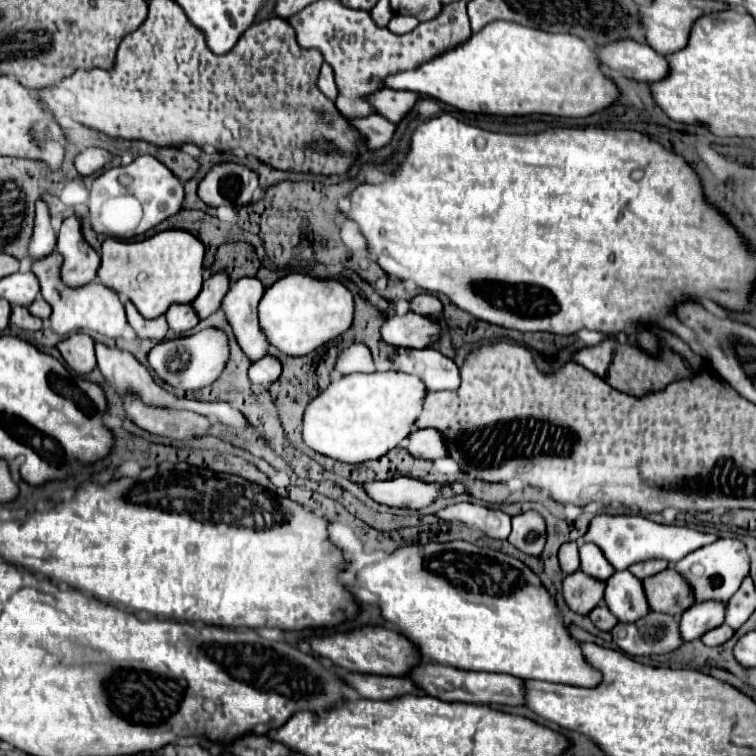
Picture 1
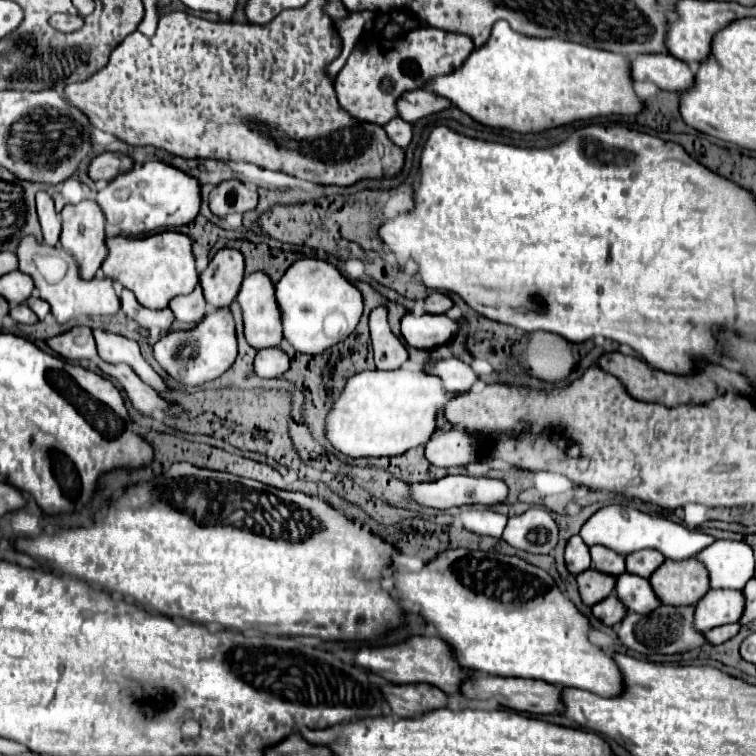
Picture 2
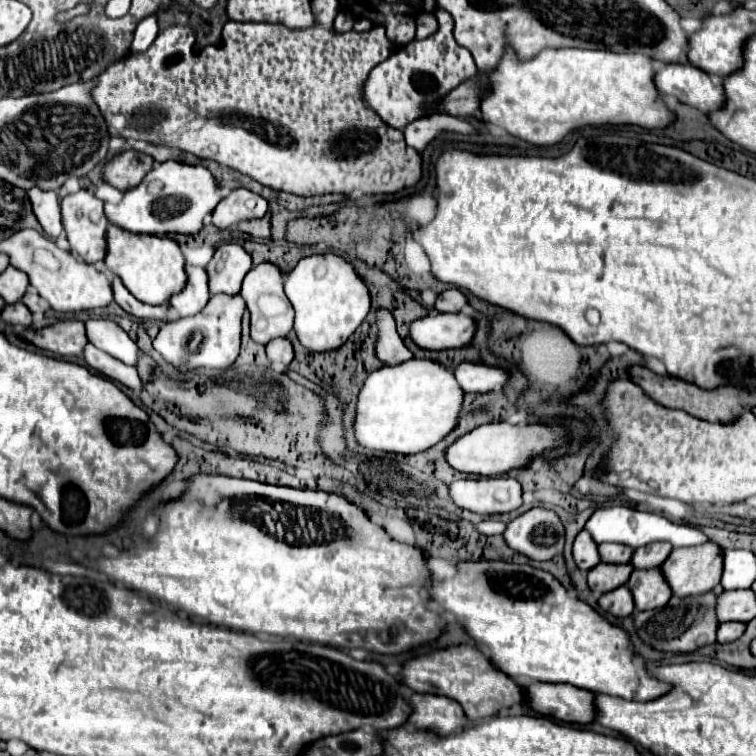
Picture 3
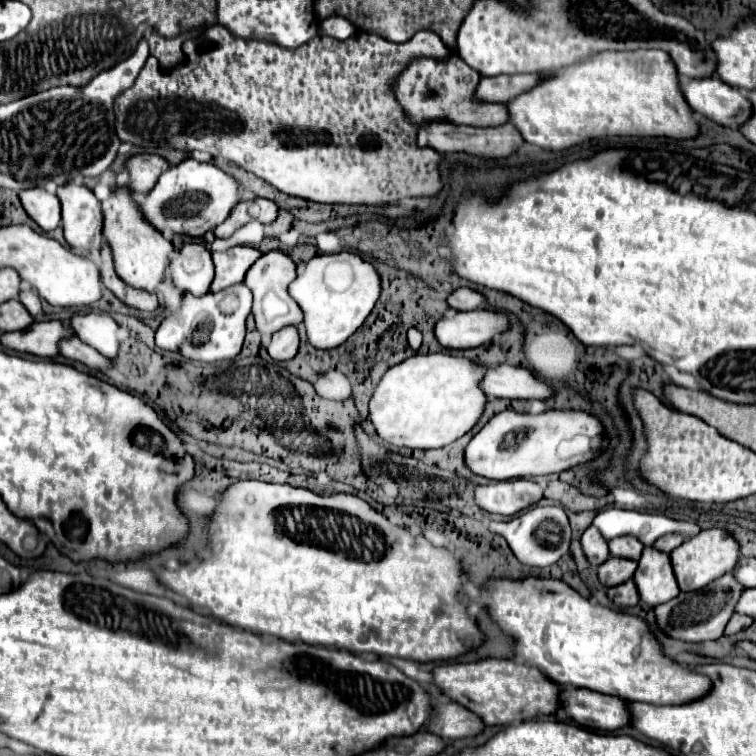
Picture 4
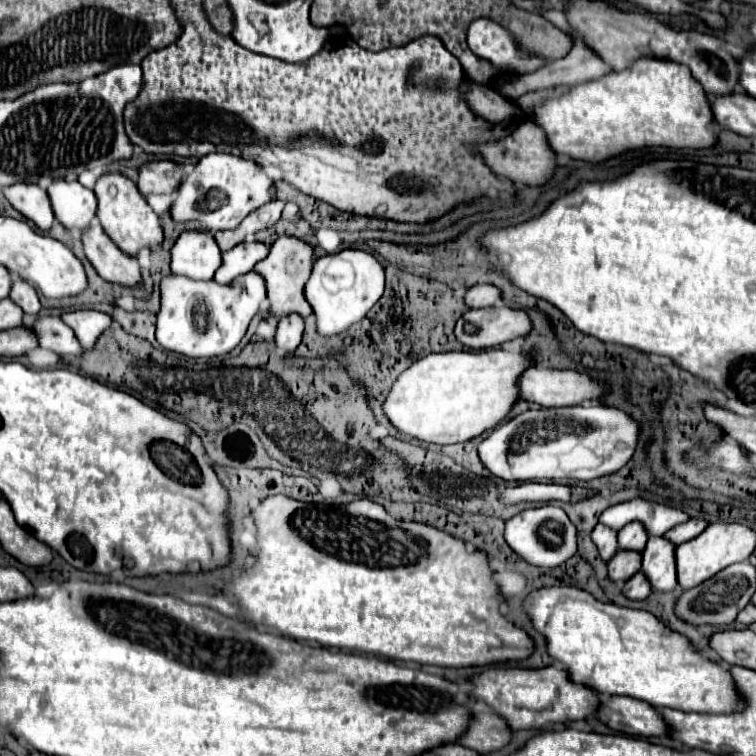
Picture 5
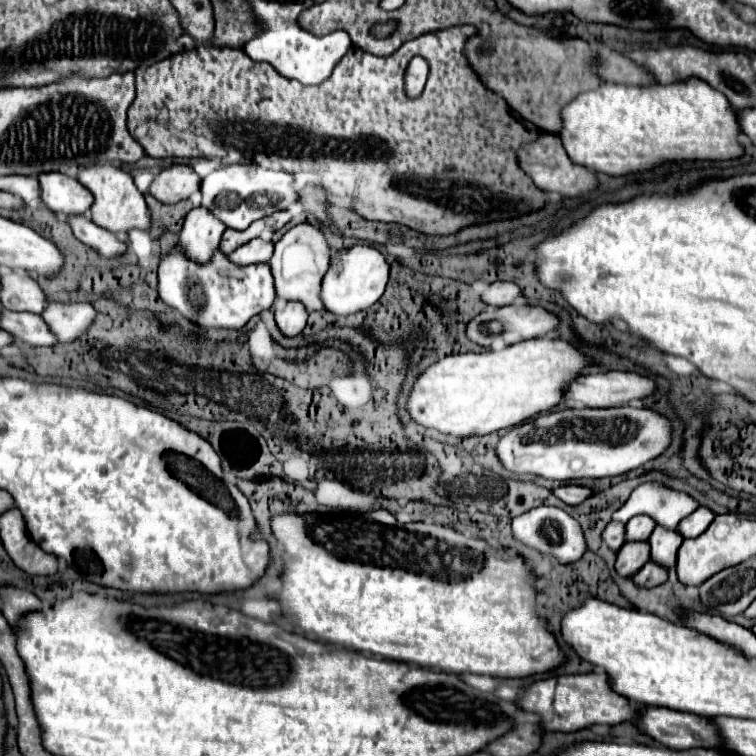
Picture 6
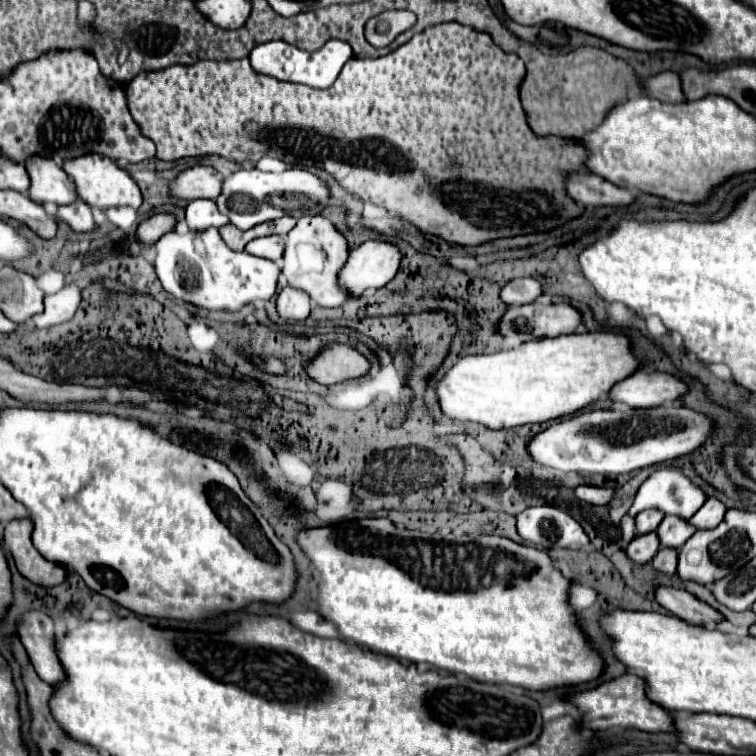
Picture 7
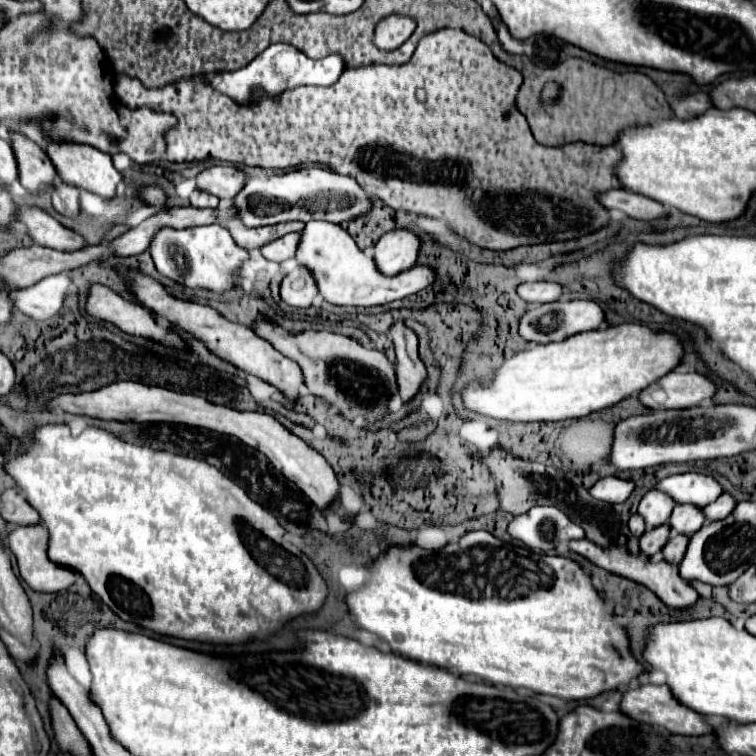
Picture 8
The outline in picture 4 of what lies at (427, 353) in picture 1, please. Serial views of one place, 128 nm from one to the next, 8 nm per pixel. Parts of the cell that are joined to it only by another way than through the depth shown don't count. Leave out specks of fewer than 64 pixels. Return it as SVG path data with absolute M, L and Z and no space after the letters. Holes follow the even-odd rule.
M498 366L488 368L482 380L482 388L490 398L508 398L508 400L550 400L554 388L538 378L528 368L516 366Z

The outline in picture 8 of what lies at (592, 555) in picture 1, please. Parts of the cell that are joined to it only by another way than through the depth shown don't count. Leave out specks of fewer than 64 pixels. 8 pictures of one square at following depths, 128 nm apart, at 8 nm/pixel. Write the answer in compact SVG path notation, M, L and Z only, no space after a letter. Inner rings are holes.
M652 488L640 500L638 514L644 516L646 530L650 530L650 528L656 528L656 526L666 524L668 518L670 518L670 514L672 514L672 510L674 510L674 506L676 506L676 502L668 494Z

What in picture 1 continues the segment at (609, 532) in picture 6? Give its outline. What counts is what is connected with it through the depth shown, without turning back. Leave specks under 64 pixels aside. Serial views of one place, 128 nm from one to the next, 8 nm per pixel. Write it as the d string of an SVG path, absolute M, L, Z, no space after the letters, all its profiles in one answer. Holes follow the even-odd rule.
M566 542L560 546L558 552L560 558L560 568L564 570L564 574L572 574L580 568L580 554L578 554L578 544L576 542Z

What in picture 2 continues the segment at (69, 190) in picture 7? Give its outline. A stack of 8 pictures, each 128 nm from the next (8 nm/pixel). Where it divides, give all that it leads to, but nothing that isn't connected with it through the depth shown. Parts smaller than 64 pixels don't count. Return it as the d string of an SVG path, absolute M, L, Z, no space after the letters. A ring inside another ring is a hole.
M82 200L78 204L66 204L60 214L62 214L62 234L60 234L62 248L68 250L78 260L80 276L90 280L90 278L94 278L96 270L100 268L100 264L104 262L104 258L108 254L108 248L104 244L106 218L102 214L102 208L94 200Z

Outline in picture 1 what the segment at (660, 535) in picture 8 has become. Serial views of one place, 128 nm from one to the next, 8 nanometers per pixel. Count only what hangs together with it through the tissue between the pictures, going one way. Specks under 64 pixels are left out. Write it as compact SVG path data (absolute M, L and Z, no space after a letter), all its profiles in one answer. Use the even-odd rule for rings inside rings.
M582 570L564 578L564 600L576 614L590 614L604 600L606 582L584 574Z

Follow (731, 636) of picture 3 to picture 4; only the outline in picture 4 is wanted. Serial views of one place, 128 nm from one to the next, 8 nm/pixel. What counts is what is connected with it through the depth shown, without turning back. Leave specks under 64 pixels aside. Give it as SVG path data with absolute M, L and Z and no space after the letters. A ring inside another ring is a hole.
M734 614L734 618L730 618L730 622L728 622L724 634L736 634L736 632L748 628L752 622L754 622L752 616L746 616L746 614Z

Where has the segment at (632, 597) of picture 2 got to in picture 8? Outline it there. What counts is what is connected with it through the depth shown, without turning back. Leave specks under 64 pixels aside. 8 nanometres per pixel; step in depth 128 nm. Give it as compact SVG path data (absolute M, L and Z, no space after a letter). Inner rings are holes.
M678 504L670 516L672 532L678 532L678 534L692 536L696 530L702 528L704 522L706 522L706 516L704 516L702 508L694 506L694 504Z

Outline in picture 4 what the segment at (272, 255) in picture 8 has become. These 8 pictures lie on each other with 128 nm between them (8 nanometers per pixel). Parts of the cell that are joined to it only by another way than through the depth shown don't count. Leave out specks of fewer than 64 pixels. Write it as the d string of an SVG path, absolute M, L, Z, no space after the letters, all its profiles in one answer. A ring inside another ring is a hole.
M232 246L226 252L214 252L212 258L216 266L216 276L210 290L218 292L238 282L244 282L244 274L260 256L262 252L252 246Z

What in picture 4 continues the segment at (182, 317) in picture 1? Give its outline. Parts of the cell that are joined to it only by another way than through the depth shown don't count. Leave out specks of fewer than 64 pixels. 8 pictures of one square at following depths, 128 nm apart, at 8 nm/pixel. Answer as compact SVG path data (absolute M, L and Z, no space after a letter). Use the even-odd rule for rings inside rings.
M202 242L184 244L170 260L170 274L180 292L206 294L214 278L212 254Z

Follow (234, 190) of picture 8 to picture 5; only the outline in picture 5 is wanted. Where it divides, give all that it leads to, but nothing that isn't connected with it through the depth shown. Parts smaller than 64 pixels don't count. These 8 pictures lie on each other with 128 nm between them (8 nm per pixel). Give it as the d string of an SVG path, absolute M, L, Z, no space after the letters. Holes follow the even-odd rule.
M172 160L148 162L140 168L138 190L144 196L150 194L150 192L154 192L154 194L172 194L174 190L178 190L182 178L184 178L182 166L172 162Z

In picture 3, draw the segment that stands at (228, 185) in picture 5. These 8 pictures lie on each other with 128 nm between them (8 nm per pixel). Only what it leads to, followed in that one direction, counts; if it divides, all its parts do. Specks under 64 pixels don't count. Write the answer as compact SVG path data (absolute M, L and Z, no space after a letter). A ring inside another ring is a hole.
M182 162L154 164L150 174L138 184L138 188L124 192L118 204L106 204L106 218L138 234L198 234L204 226L206 214L212 214L222 196L218 194L218 182L212 172L200 164L190 166Z

